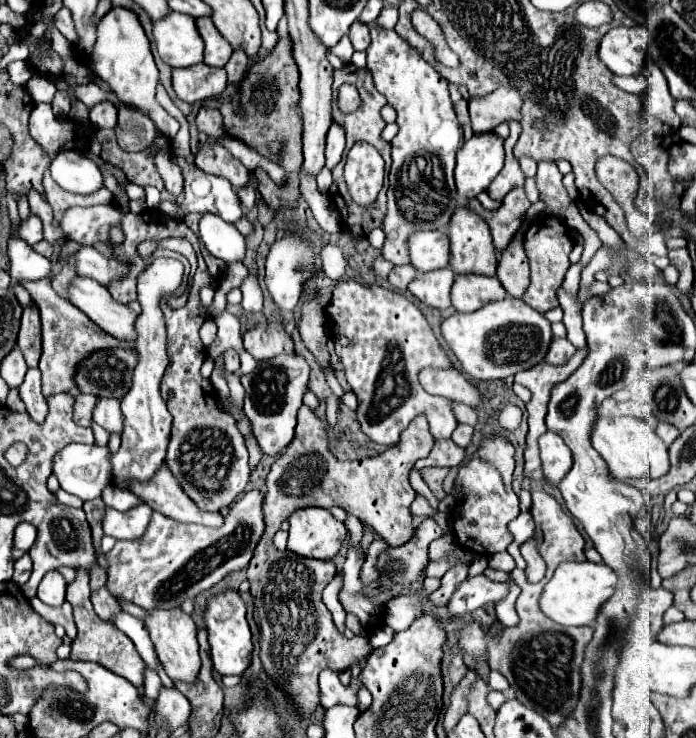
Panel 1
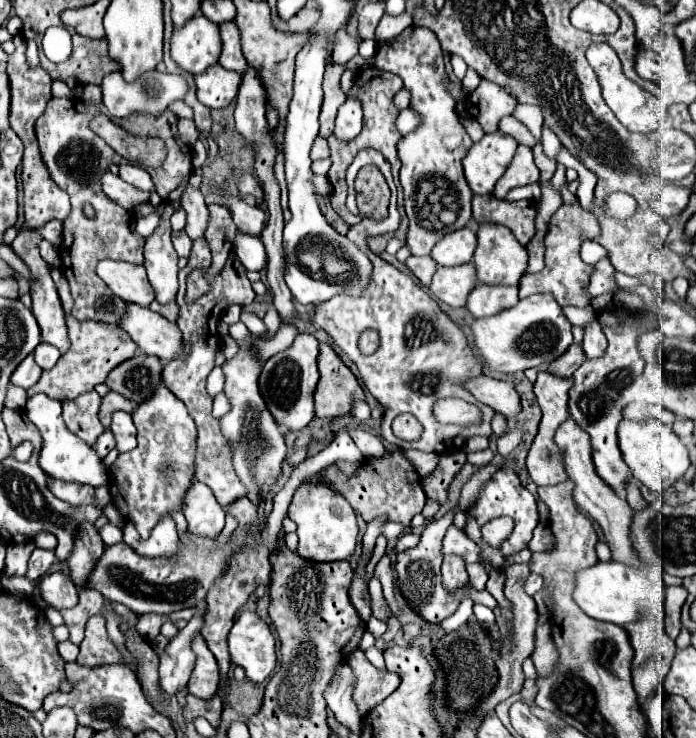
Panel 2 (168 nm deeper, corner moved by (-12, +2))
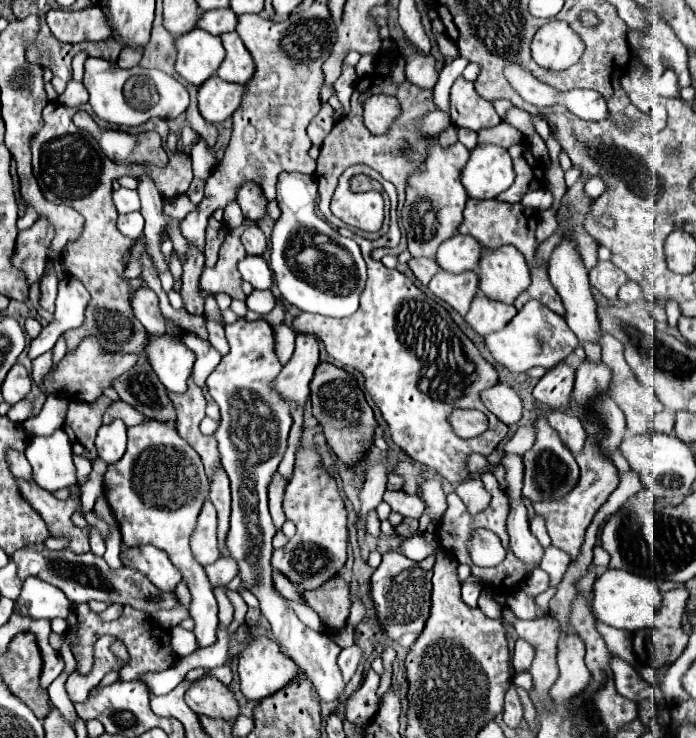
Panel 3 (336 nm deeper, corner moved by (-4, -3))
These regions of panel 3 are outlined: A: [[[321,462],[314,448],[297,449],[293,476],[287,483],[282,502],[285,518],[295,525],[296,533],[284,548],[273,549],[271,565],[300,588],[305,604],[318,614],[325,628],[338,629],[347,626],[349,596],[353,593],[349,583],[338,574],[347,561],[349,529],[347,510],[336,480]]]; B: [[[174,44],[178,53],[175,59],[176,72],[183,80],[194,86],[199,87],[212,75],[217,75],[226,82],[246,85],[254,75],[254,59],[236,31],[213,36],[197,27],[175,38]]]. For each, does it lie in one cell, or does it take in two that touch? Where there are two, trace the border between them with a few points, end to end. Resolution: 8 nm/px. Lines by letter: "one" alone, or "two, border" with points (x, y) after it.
A: two, border (337, 574), (334, 574), (315, 588), (300, 589)
B: two, border (219, 36), (225, 53), (216, 69), (217, 74)

